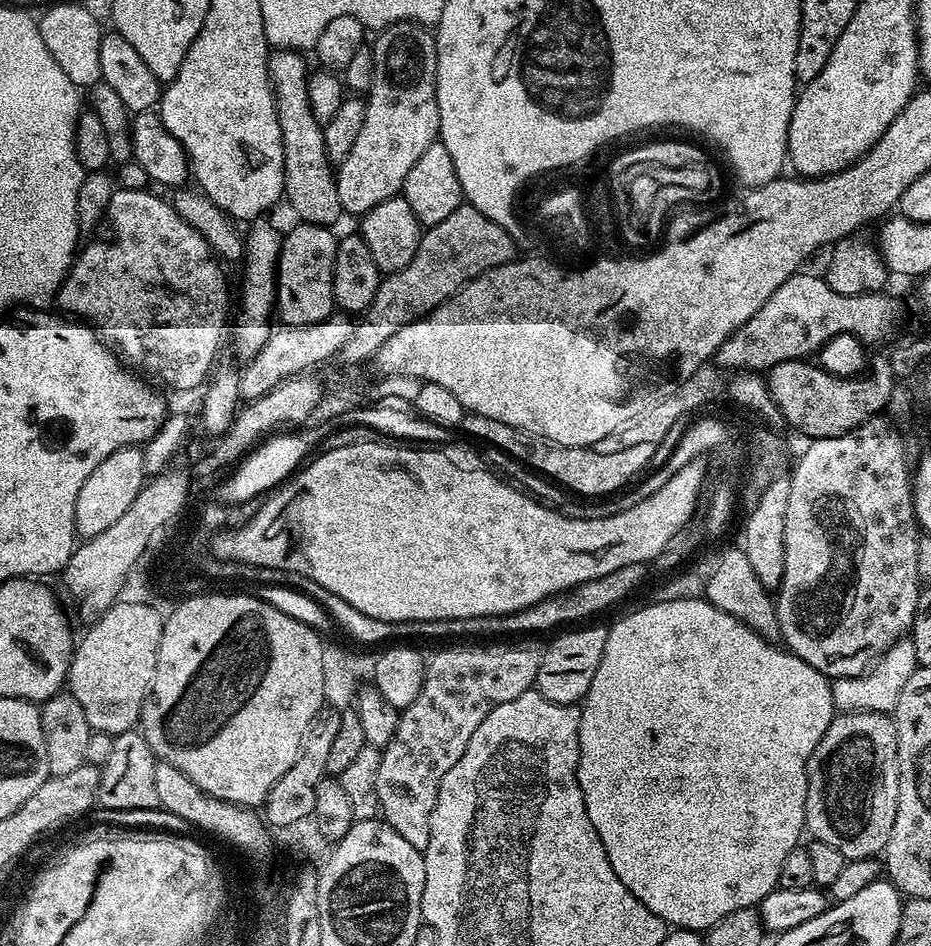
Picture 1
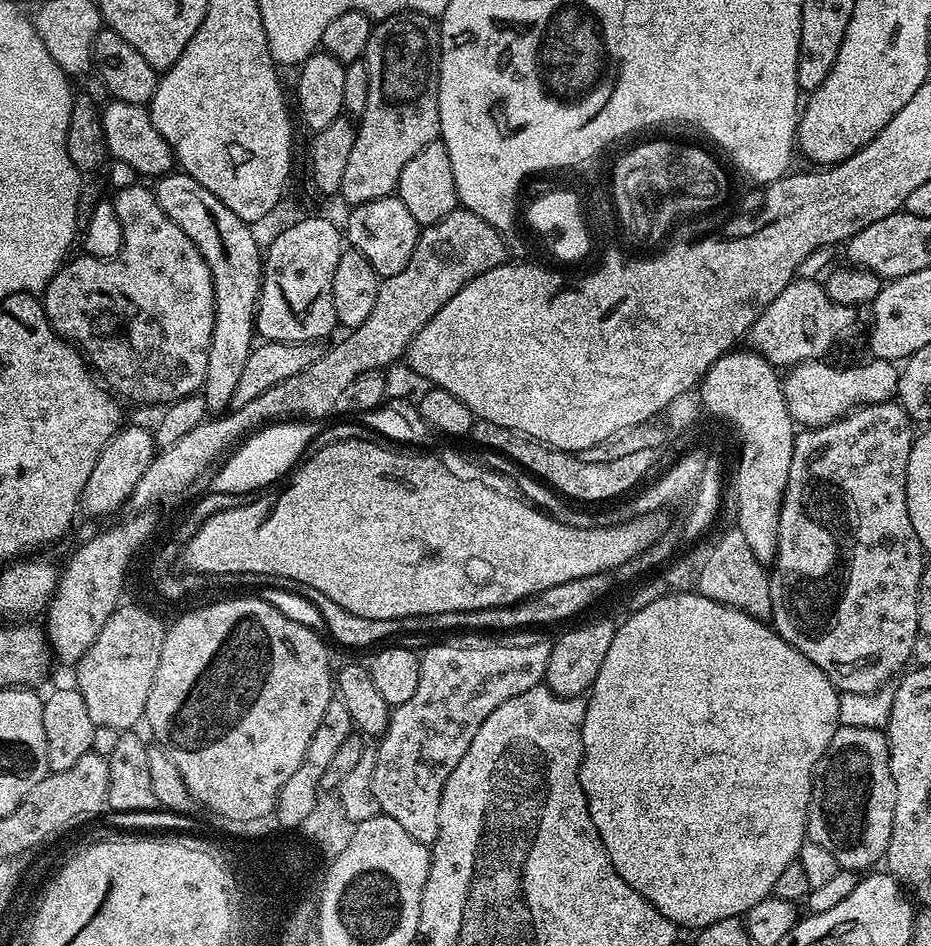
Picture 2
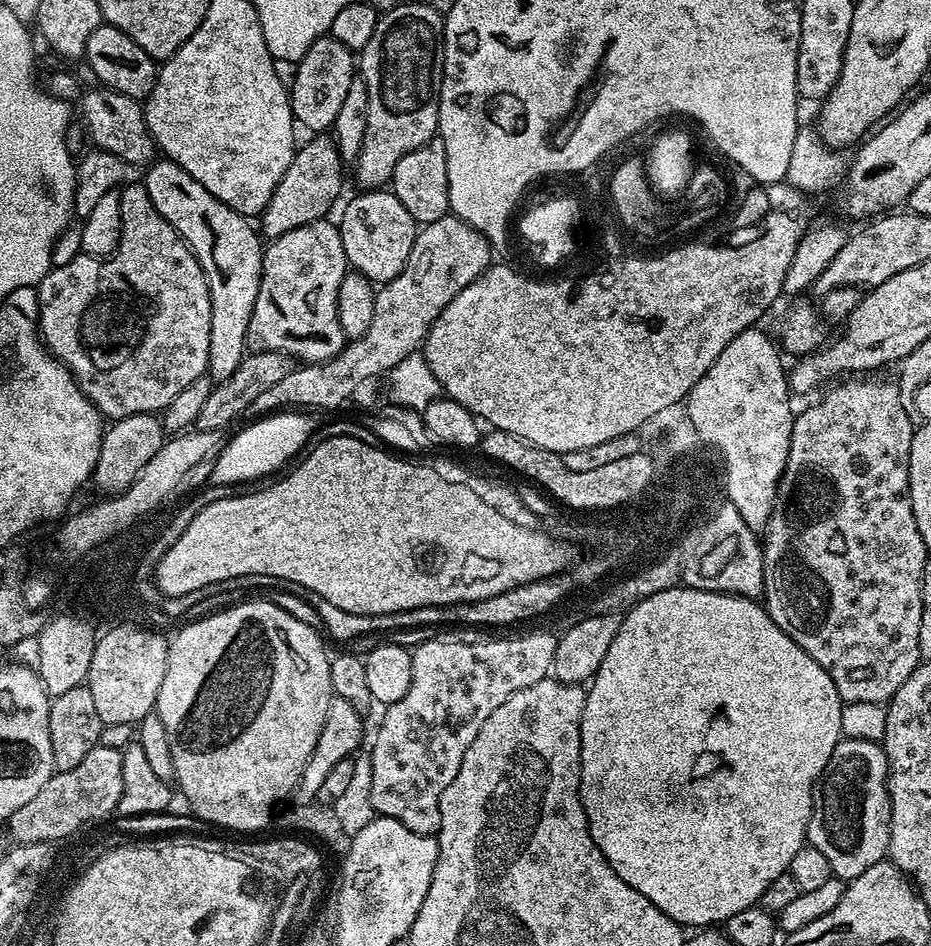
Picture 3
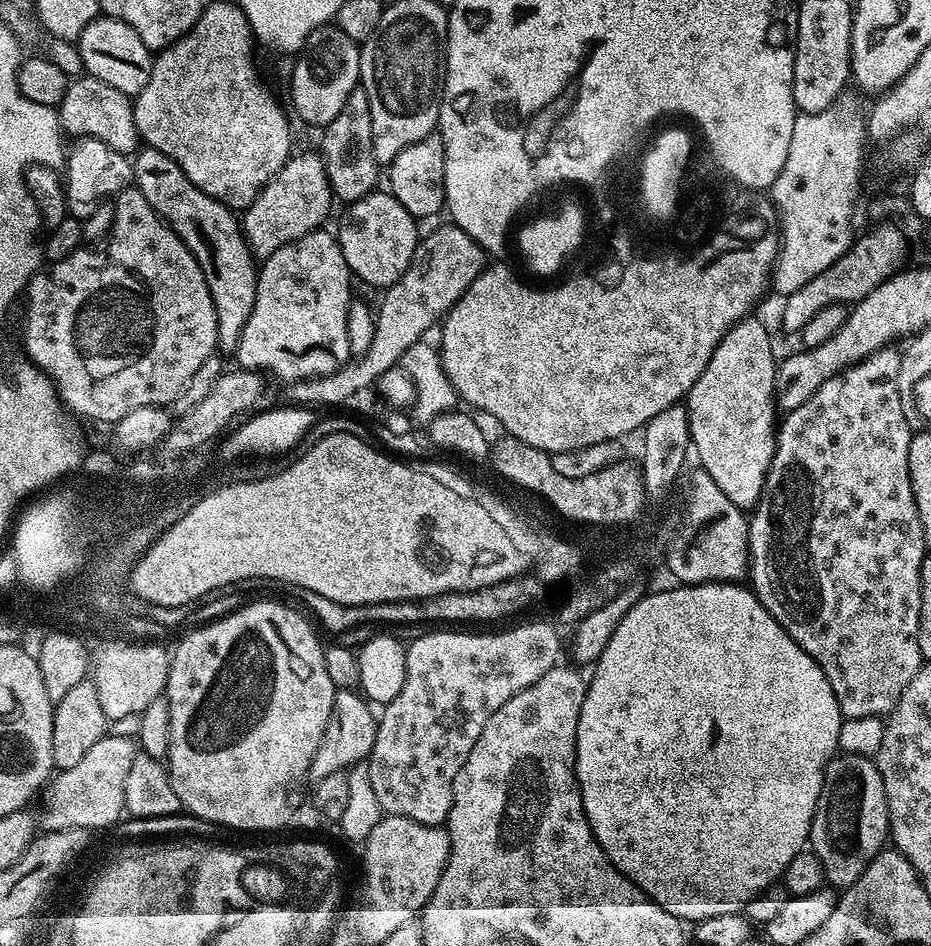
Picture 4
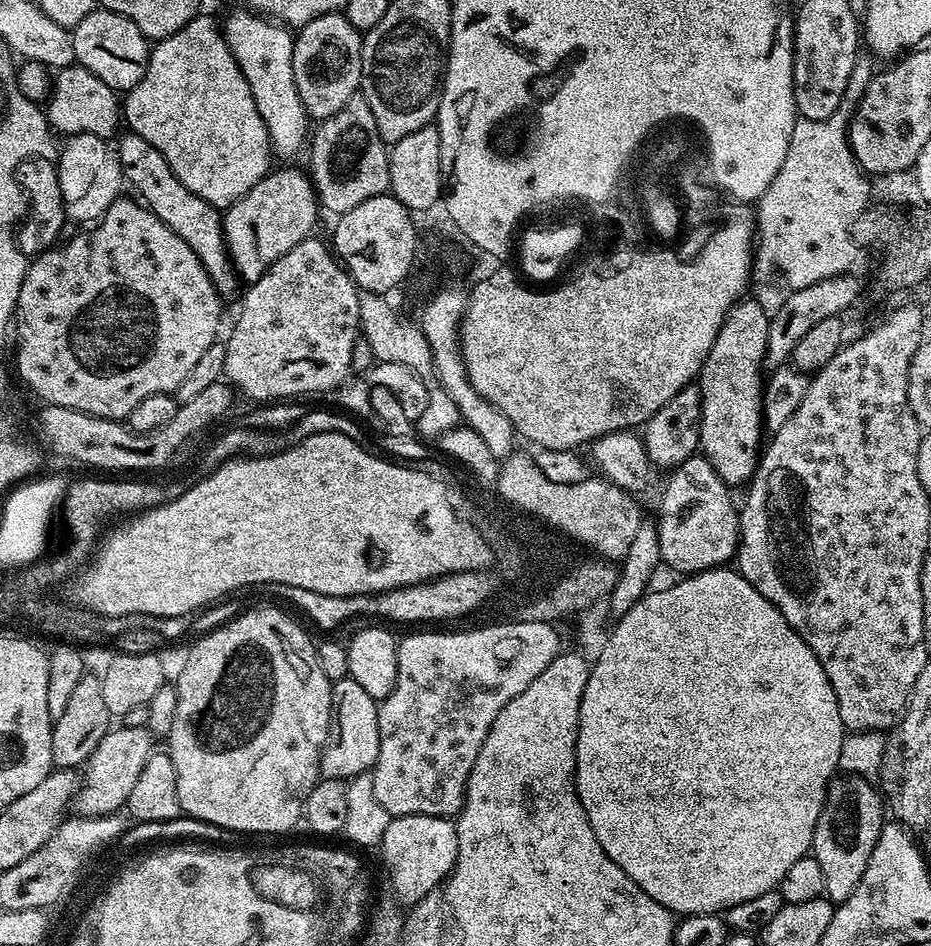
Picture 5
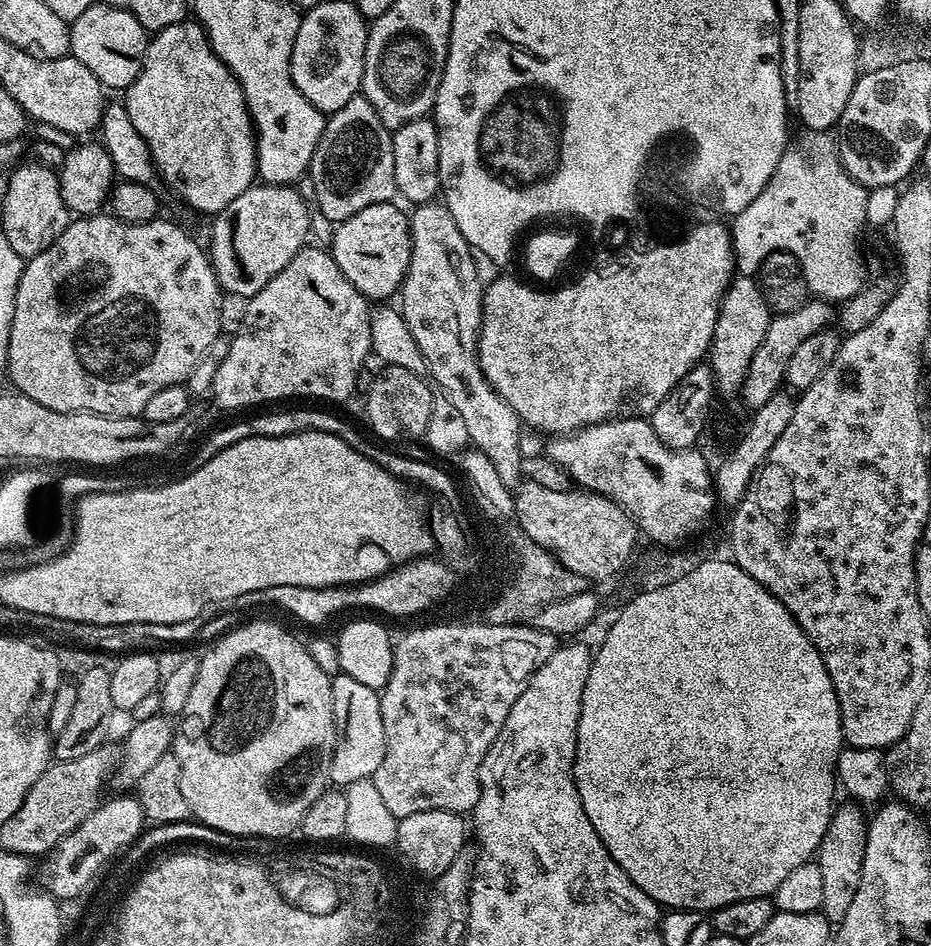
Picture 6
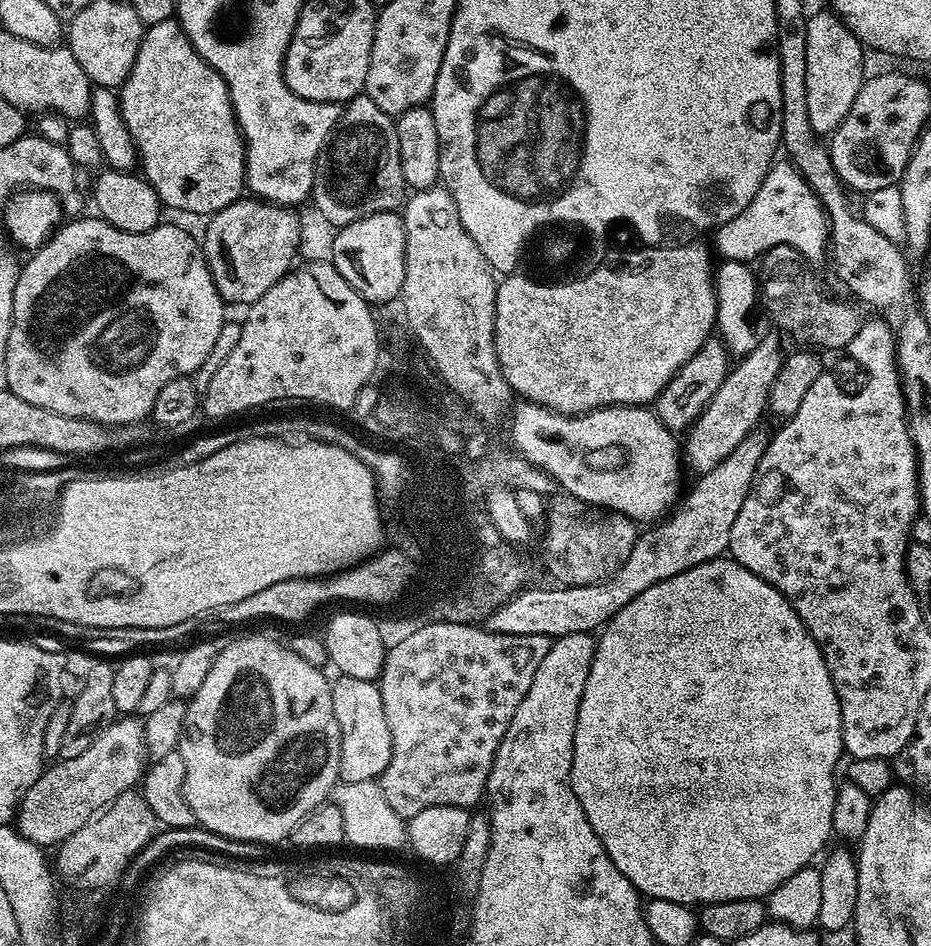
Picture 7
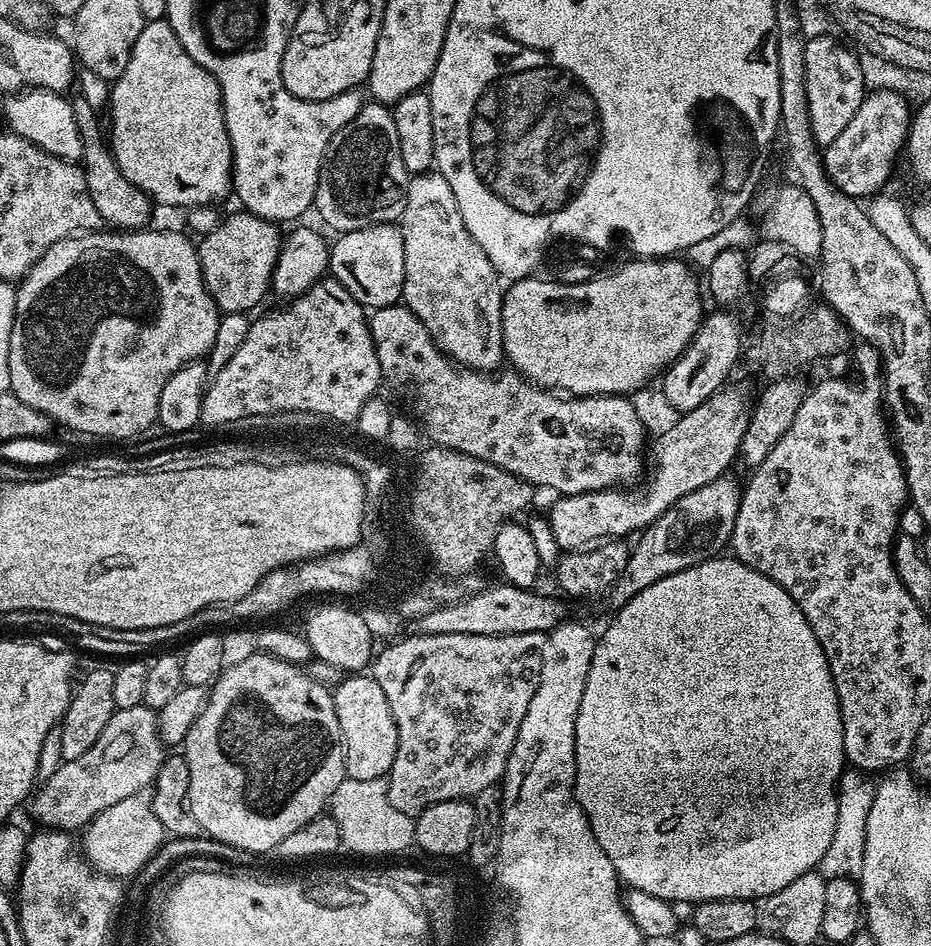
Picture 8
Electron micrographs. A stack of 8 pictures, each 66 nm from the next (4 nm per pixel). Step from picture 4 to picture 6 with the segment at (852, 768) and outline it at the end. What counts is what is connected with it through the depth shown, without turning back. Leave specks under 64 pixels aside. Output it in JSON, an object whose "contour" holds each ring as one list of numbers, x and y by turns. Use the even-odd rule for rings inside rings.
{"contour":[[841,803,833,811,832,821,828,823,826,834,814,857,815,864,822,870,820,911,824,913,824,917,829,922,838,922,844,917,846,910,850,910,850,902,854,902,854,894,858,894,858,886,862,882,862,862,866,854,868,820,865,809,859,803,848,803,850,804,842,805,843,803]]}

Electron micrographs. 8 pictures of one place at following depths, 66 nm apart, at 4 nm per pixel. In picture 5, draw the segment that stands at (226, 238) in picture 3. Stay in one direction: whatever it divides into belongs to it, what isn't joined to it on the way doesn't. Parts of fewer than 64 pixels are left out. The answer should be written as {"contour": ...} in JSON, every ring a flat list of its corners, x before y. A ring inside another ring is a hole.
{"contour":[[131,130,125,133,124,137,119,137,120,145,117,143,114,148,124,170,125,181,130,186,132,183,133,190,137,192,135,195,147,208,162,222,166,222,166,226,170,226,170,230,174,230,174,234,178,234,178,238,182,238,182,242,186,242,186,246,190,246,194,254,198,254,198,262,202,262,206,274,214,282,221,297,234,295,238,273,232,257,228,255,228,243,224,240,221,209,198,198,198,194,186,190,186,186,178,182,174,170,170,170,166,158,162,158,162,154,158,154,158,150,154,150,154,146,146,142,146,138]]}

